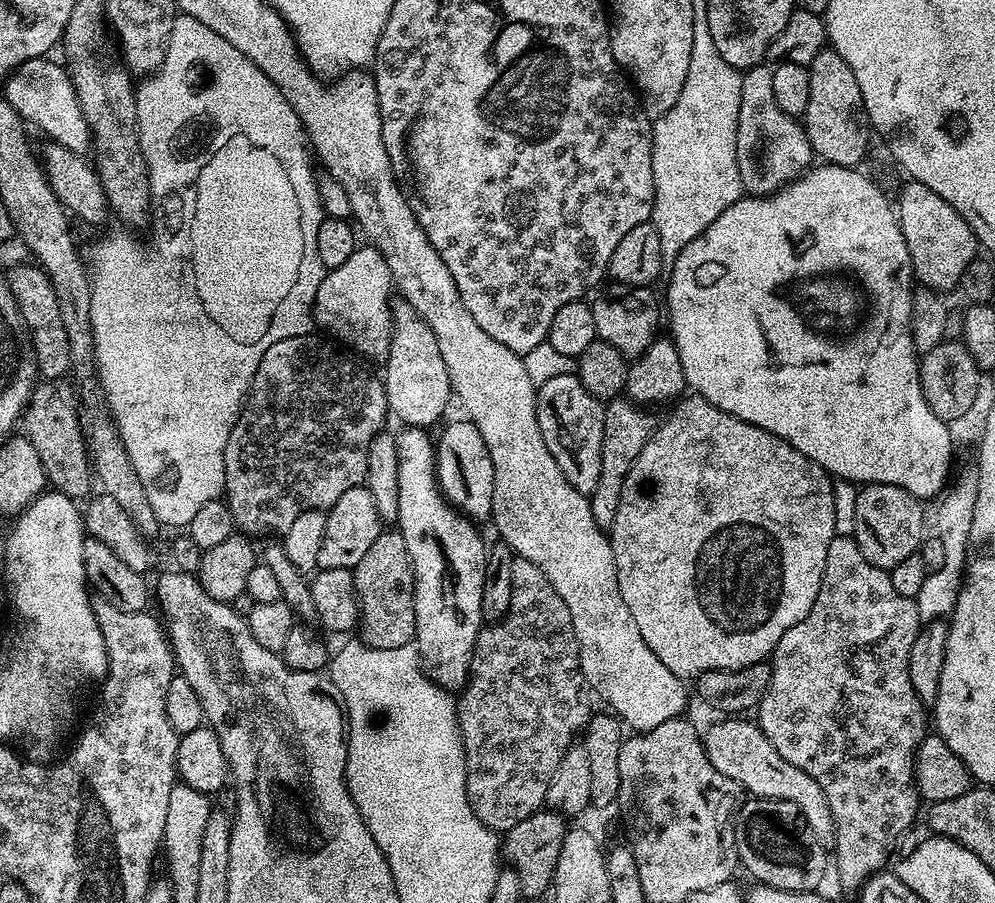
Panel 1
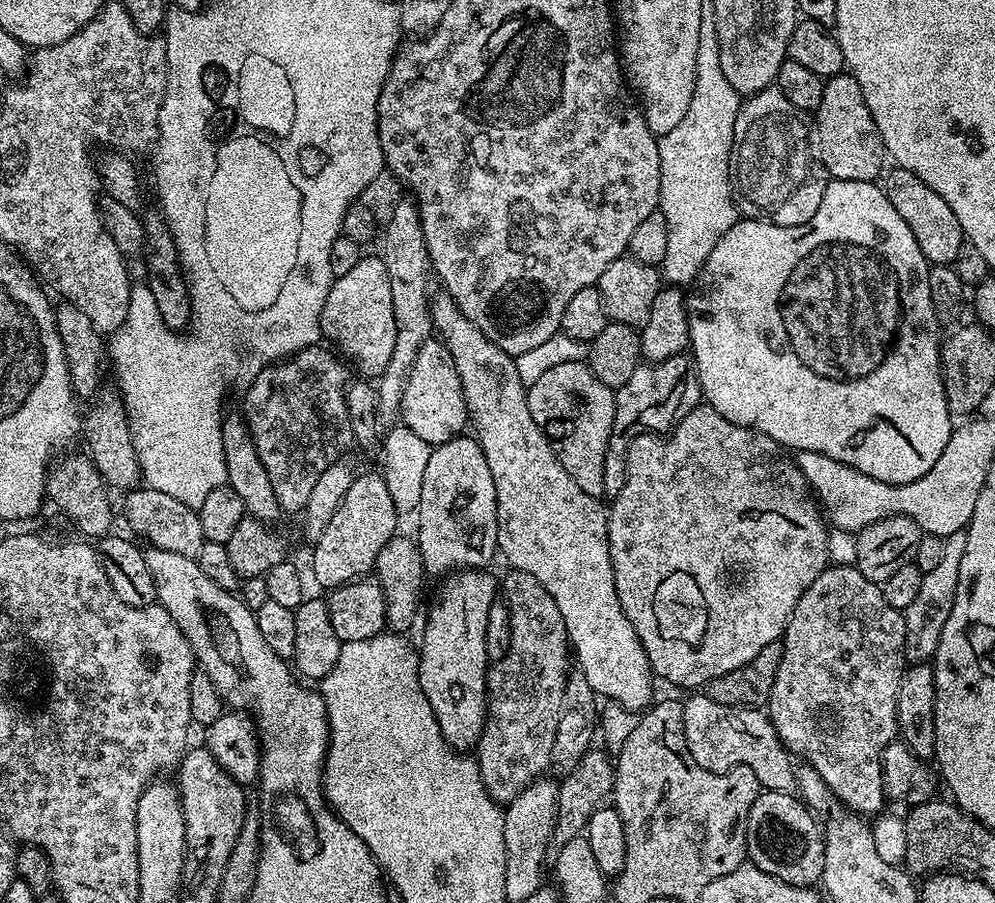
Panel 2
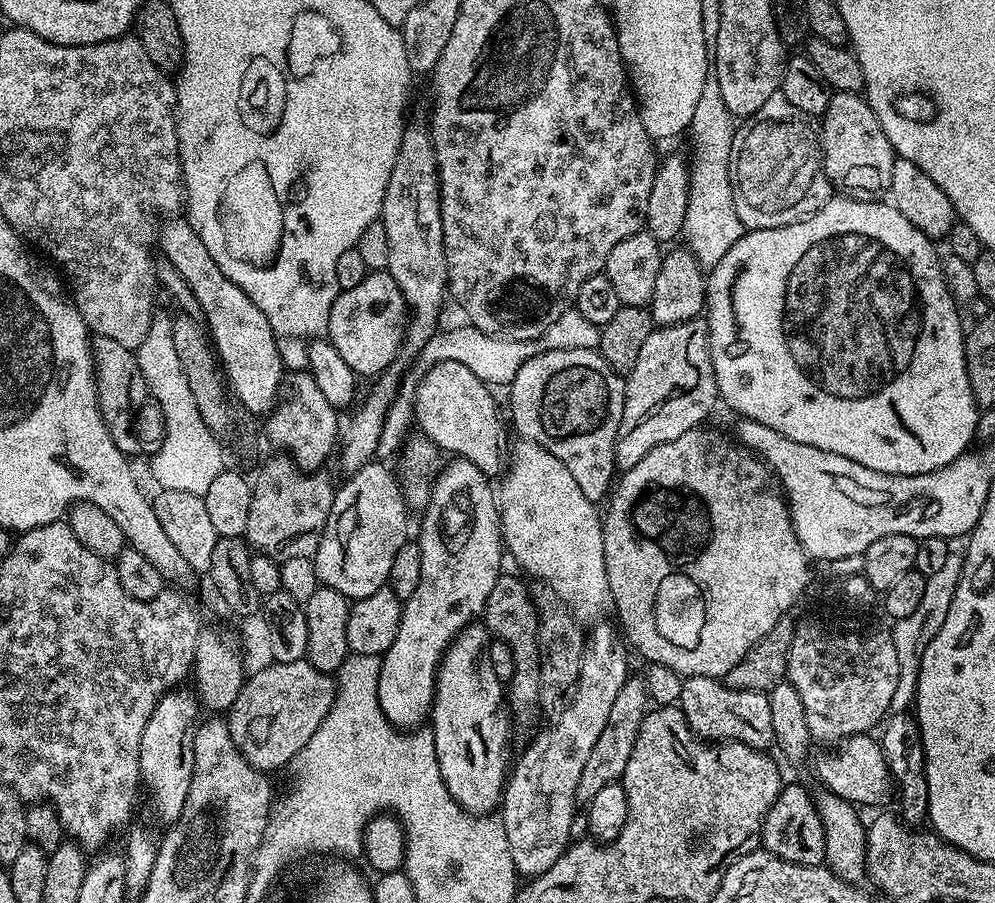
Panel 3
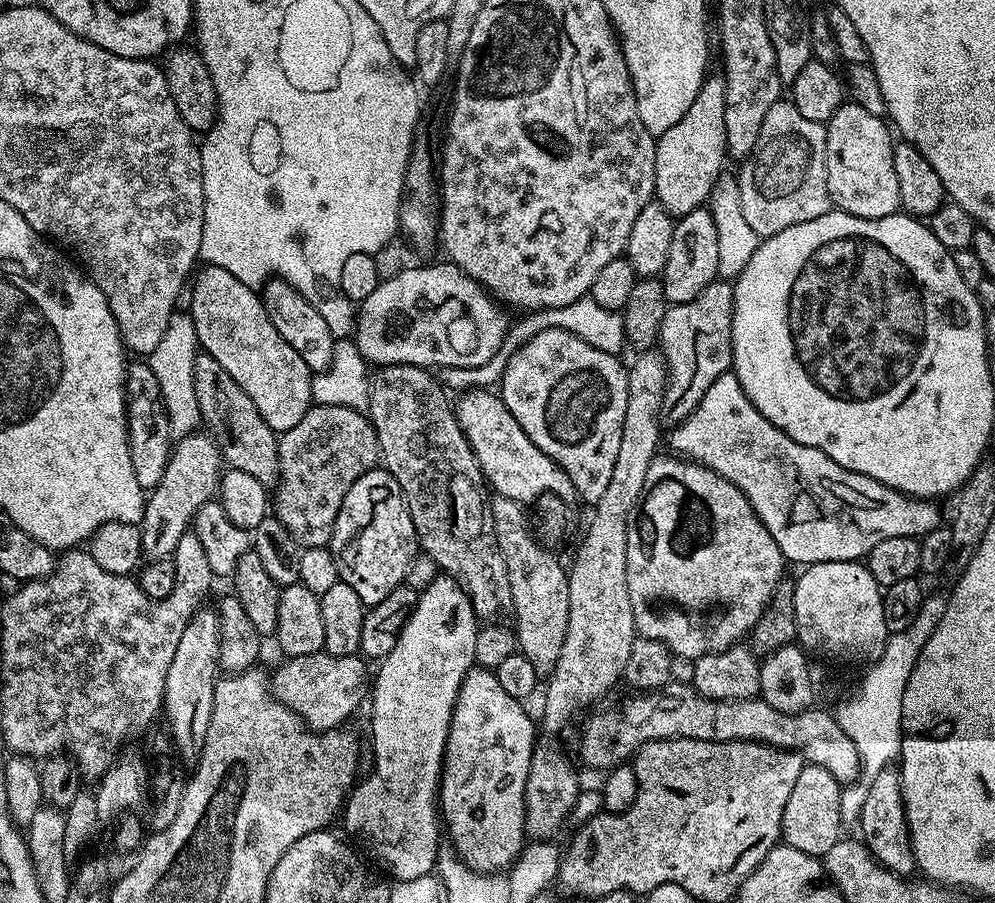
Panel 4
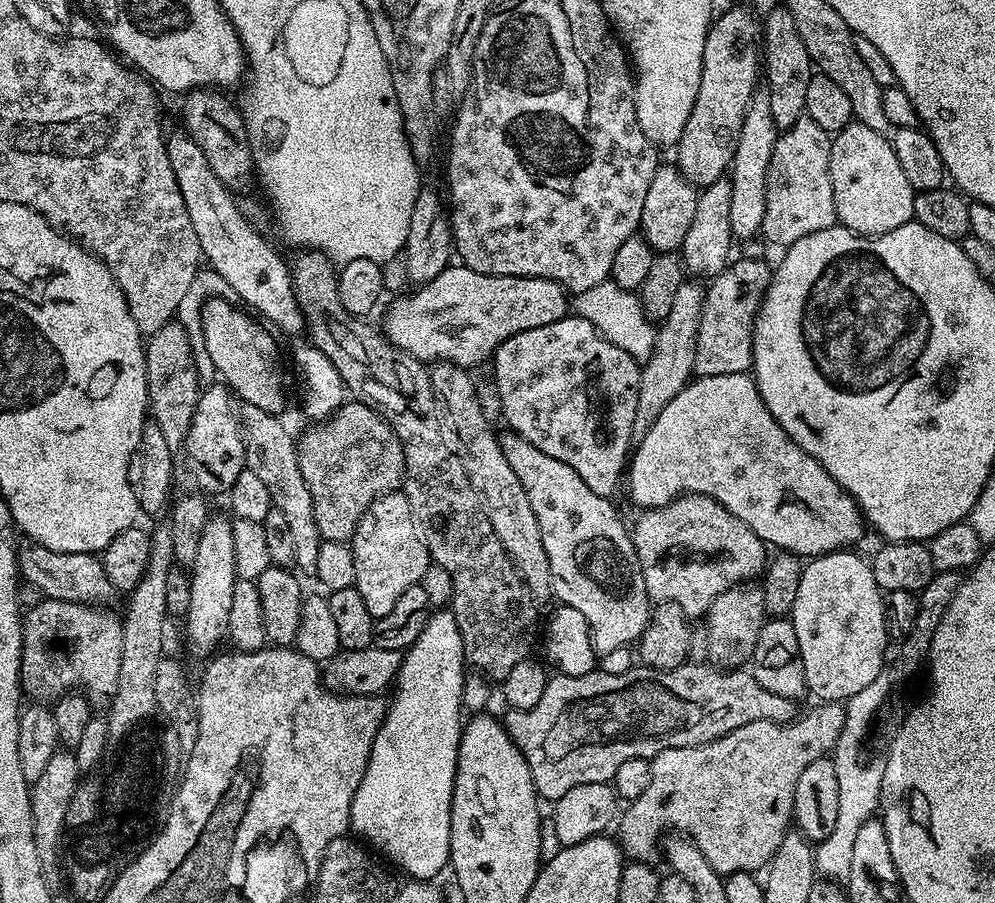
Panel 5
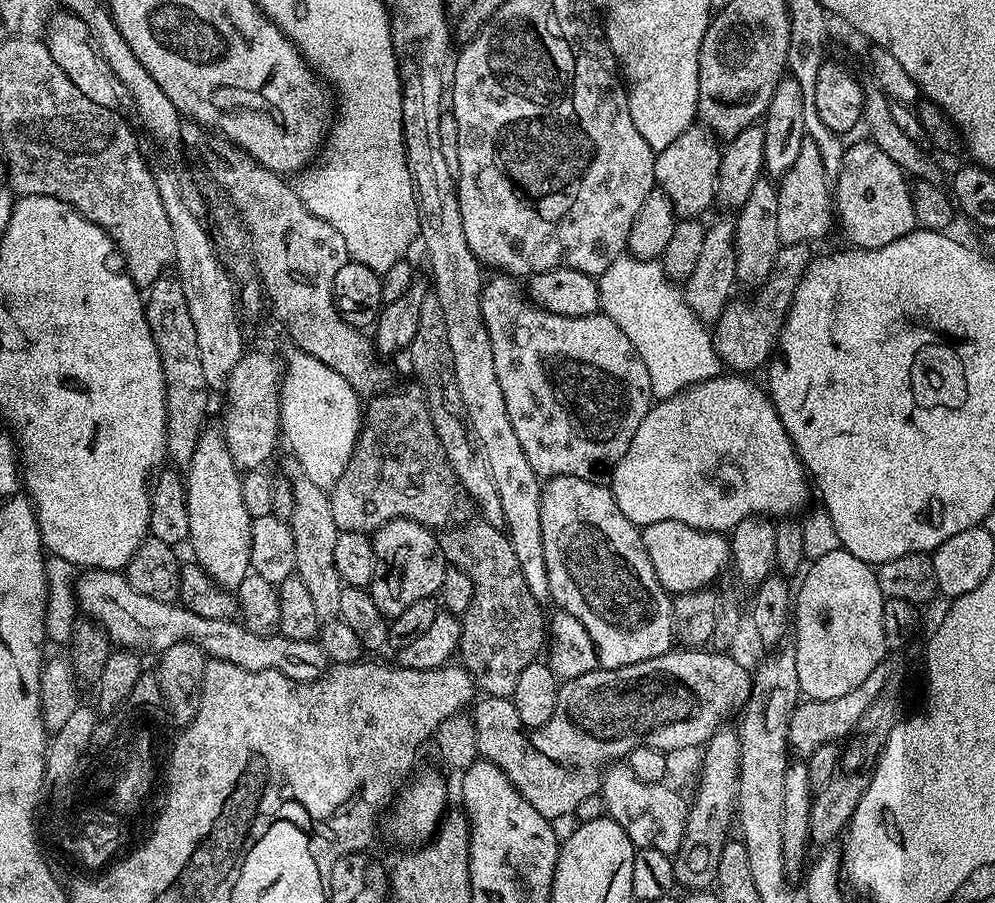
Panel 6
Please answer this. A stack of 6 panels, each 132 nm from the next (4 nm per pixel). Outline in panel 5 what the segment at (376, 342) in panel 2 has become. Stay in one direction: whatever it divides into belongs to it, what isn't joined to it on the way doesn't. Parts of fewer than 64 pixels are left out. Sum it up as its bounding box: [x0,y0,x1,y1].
[383,266,570,368]

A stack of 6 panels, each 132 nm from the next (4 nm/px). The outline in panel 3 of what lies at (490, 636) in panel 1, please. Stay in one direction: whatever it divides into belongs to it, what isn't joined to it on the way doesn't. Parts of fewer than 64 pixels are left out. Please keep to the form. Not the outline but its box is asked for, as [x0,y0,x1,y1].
[482,575,542,725]

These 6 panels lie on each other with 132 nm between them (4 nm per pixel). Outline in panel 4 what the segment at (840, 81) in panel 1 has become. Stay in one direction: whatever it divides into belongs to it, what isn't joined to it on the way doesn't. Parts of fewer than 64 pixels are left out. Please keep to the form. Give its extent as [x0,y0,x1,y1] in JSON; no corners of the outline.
[826,102,900,220]

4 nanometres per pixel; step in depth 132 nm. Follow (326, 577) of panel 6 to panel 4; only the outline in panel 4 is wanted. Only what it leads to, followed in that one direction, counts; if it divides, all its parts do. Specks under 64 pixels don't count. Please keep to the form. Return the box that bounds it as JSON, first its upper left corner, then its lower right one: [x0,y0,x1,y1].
[194,355,280,485]

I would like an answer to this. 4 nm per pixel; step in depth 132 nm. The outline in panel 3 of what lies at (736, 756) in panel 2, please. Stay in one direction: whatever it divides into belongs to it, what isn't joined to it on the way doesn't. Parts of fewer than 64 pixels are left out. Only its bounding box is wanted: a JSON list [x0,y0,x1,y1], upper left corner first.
[678,676,774,750]

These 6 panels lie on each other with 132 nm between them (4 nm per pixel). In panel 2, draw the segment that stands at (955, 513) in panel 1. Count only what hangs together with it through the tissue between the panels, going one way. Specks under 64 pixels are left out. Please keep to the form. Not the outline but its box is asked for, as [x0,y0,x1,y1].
[903,531,966,664]

